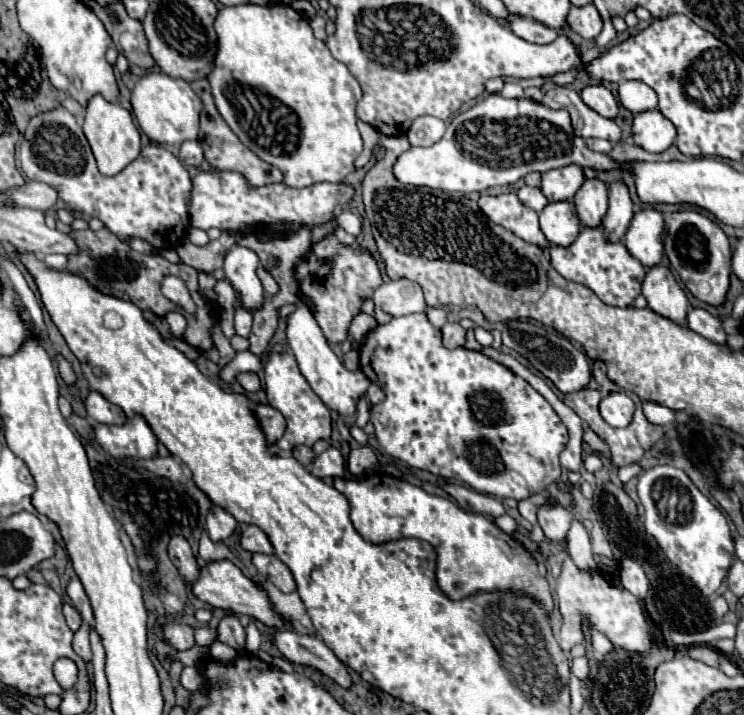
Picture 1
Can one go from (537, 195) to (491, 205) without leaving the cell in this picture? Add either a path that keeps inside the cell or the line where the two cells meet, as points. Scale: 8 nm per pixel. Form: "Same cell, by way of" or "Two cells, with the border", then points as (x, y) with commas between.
Two cells, with the border (516, 190), (517, 198), (519, 198), (521, 204), (524, 204), (527, 208), (530, 208), (531, 210), (534, 210), (536, 213), (538, 213)

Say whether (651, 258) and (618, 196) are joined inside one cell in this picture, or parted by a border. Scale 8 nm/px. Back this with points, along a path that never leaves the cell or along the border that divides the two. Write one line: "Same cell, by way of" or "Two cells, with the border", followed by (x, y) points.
Two cells, with the border (622, 242), (623, 238), (625, 237), (625, 234), (627, 233), (627, 230), (629, 229), (634, 213)

